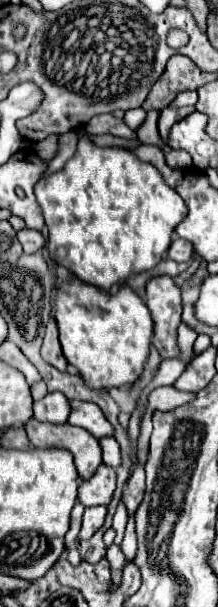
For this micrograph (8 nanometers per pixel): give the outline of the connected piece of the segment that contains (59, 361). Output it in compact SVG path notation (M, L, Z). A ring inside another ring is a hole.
M53 318L47 324L47 332L45 332L43 346L41 346L41 356L43 356L45 362L55 366L57 370L61 370L61 372L67 370L67 360L61 352L61 344L59 344L59 338L57 338L57 324L55 324Z

